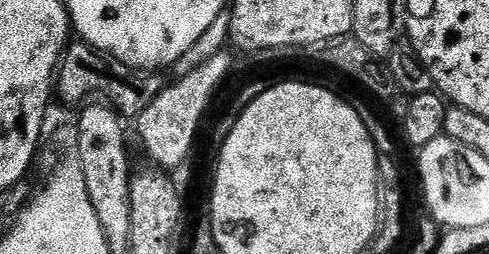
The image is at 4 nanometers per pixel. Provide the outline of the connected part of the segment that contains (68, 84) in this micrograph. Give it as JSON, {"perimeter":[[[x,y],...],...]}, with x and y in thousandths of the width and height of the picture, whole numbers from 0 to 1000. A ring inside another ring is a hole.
{"perimeter":[[[147,165],[131,197],[127,236],[117,268],[119,386],[123,374],[137,406],[164,402],[162,409],[168,409],[188,382],[209,382],[243,441],[245,457],[280,461],[325,370],[327,358],[319,350],[317,327],[299,327],[292,295],[280,295],[276,311],[258,311],[252,295],[227,295],[227,280],[219,264],[211,264],[202,280],[200,228],[204,232],[204,220],[176,169]]]}

